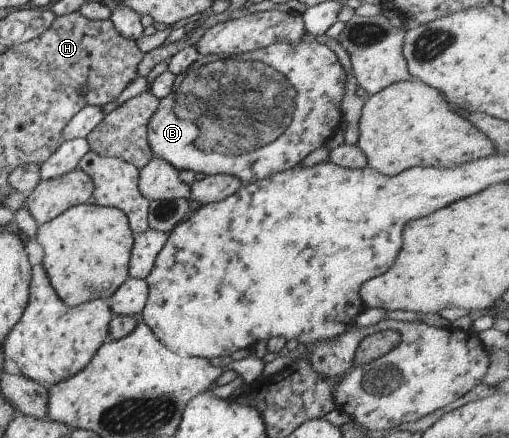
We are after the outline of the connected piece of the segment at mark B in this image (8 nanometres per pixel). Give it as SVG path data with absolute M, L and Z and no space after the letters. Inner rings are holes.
M297 42L297 44L276 43L270 46L234 55L233 57L200 57L198 61L191 64L185 73L175 75L173 86L167 96L159 99L157 110L151 114L145 138L154 158L165 160L178 172L181 170L201 173L204 175L231 174L241 182L241 186L270 178L285 170L294 168L305 156L315 149L320 148L328 139L331 139L342 122L340 103L344 94L344 83L346 74L337 60L337 56L324 44L318 42Z

